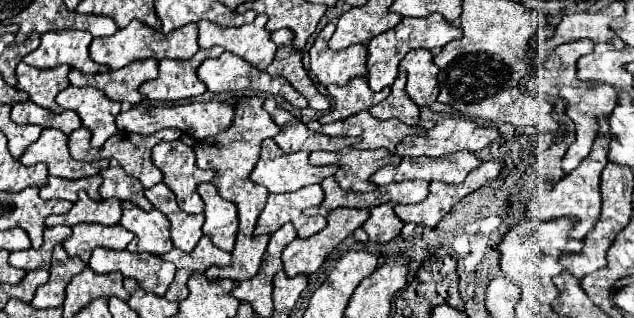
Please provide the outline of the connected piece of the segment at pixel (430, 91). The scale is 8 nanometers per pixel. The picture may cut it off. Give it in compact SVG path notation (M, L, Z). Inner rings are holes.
M427 49L409 51L403 61L401 69L407 71L407 93L419 105L427 107L437 113L449 113L449 105L437 103L439 87L437 87L437 67L433 63L433 55Z

